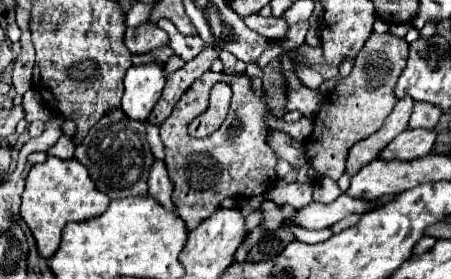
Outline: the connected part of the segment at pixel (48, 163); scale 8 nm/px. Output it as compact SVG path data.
M48 155L48 159L42 165L34 165L26 177L26 187L24 187L22 203L20 203L20 215L28 223L38 243L40 255L52 257L60 247L60 237L66 223L86 221L94 217L96 213L104 213L110 201L112 199L106 193L98 191L86 167L76 157L60 159L60 157Z

